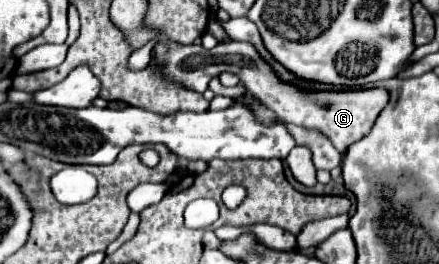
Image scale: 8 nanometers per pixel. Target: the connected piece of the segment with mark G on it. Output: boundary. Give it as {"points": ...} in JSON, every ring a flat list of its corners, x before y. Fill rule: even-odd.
{"points":[[161,38,161,42,153,48,159,62,165,62,163,74,169,80,183,84,185,88,195,88,195,92,205,92,209,82,221,72,231,72,241,78,247,86,247,92,261,100,269,110,273,110,281,120,297,124,297,126,313,126,319,128,333,140,333,146,343,154,353,142,361,140,369,134,375,124,379,112,385,108,389,94,383,88,363,88,363,90,347,90,347,92,301,92,289,84,281,84,269,64,257,54,257,50,247,42,219,42,213,50,205,50,203,46,181,46]]}

